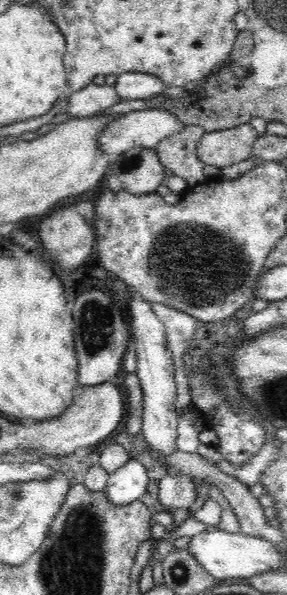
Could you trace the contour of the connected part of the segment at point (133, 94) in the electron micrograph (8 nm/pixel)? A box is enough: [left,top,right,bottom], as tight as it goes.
[115,72,165,100]

